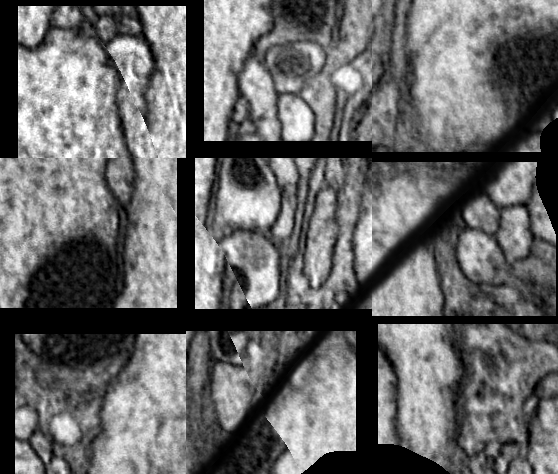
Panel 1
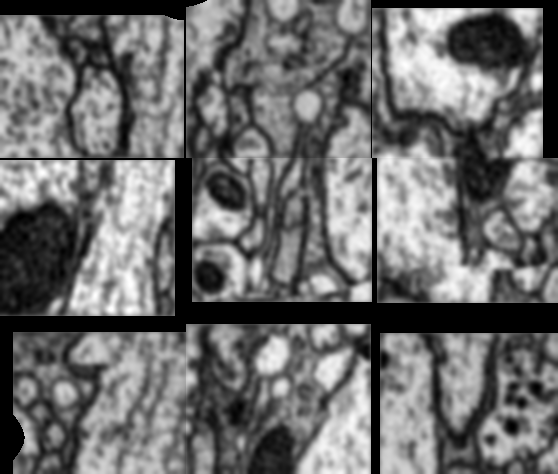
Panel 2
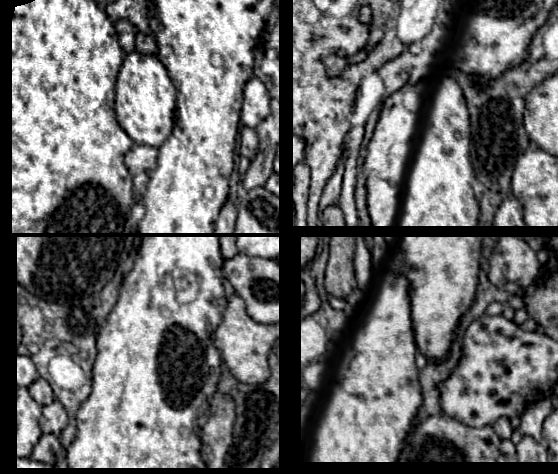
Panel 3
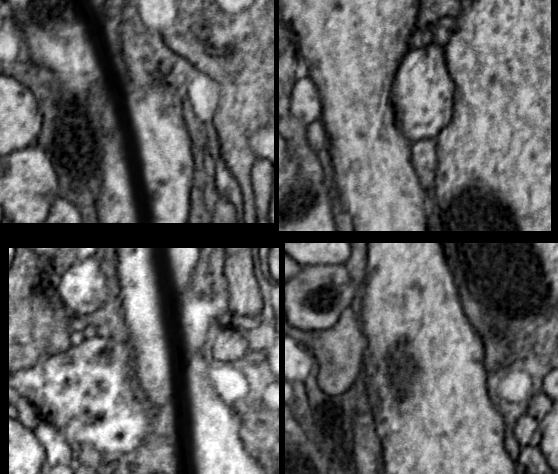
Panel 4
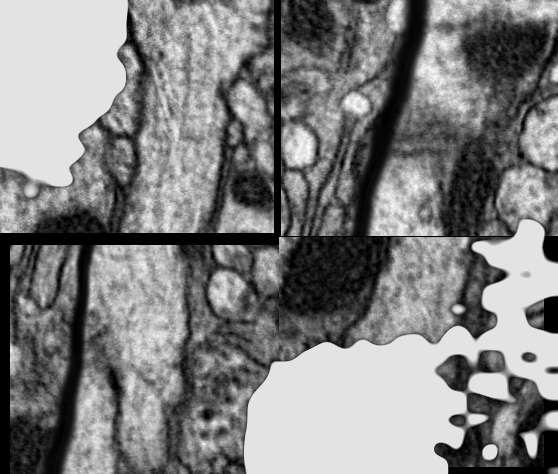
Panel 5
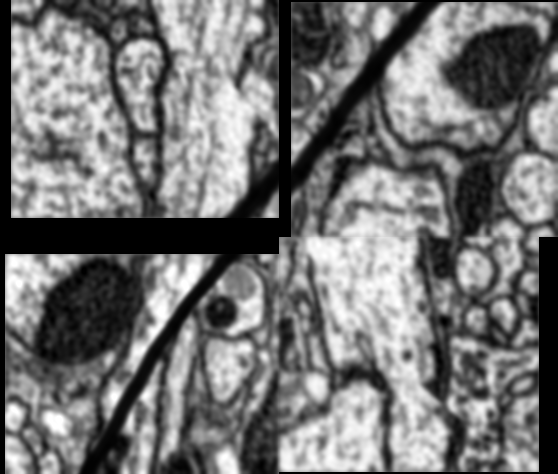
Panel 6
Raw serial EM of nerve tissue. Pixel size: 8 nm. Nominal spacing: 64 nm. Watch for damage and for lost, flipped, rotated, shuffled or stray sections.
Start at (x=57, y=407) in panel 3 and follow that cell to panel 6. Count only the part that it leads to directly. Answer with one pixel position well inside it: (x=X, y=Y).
(x=49, y=466)

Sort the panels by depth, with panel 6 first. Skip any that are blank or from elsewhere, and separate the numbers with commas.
6, 1, 5, 2, 4, 3

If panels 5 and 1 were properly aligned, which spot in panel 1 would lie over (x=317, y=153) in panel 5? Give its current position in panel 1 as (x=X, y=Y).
(x=314, y=128)

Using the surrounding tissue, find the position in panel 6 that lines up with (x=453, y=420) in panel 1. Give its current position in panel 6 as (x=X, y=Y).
(x=446, y=438)

